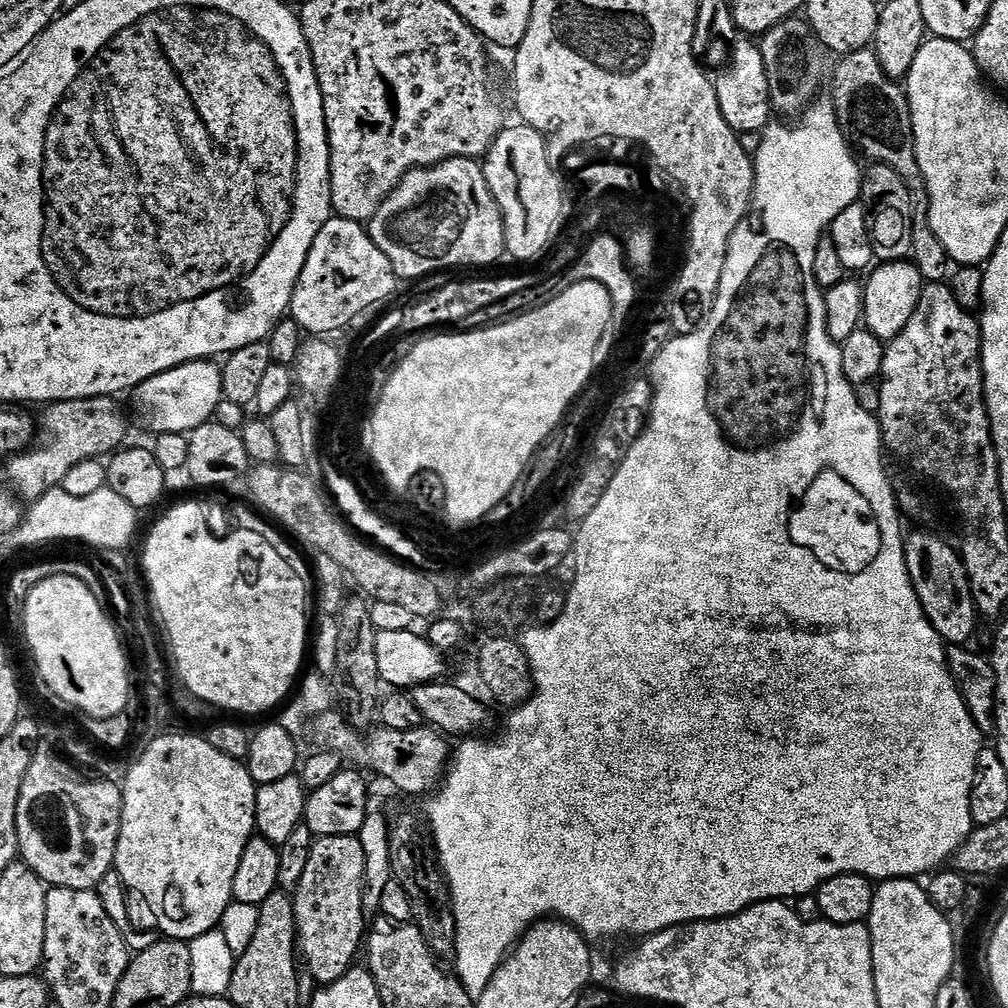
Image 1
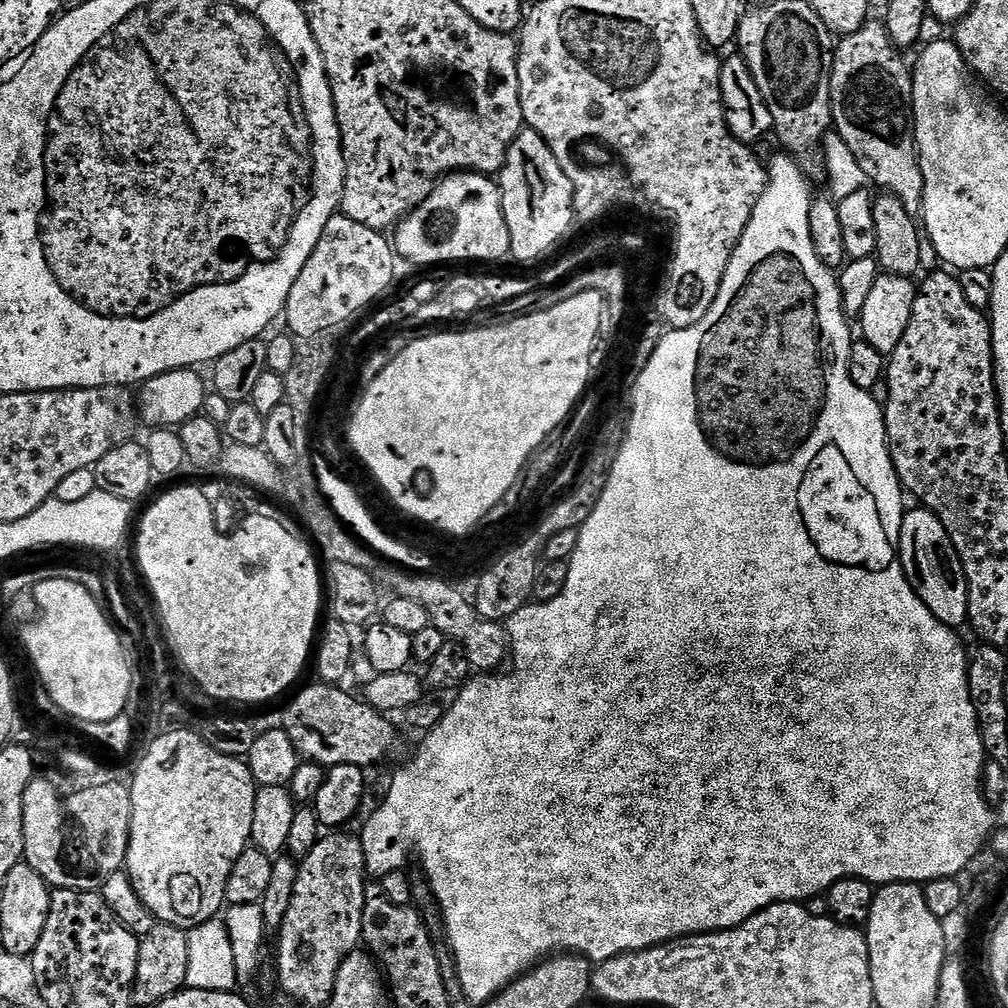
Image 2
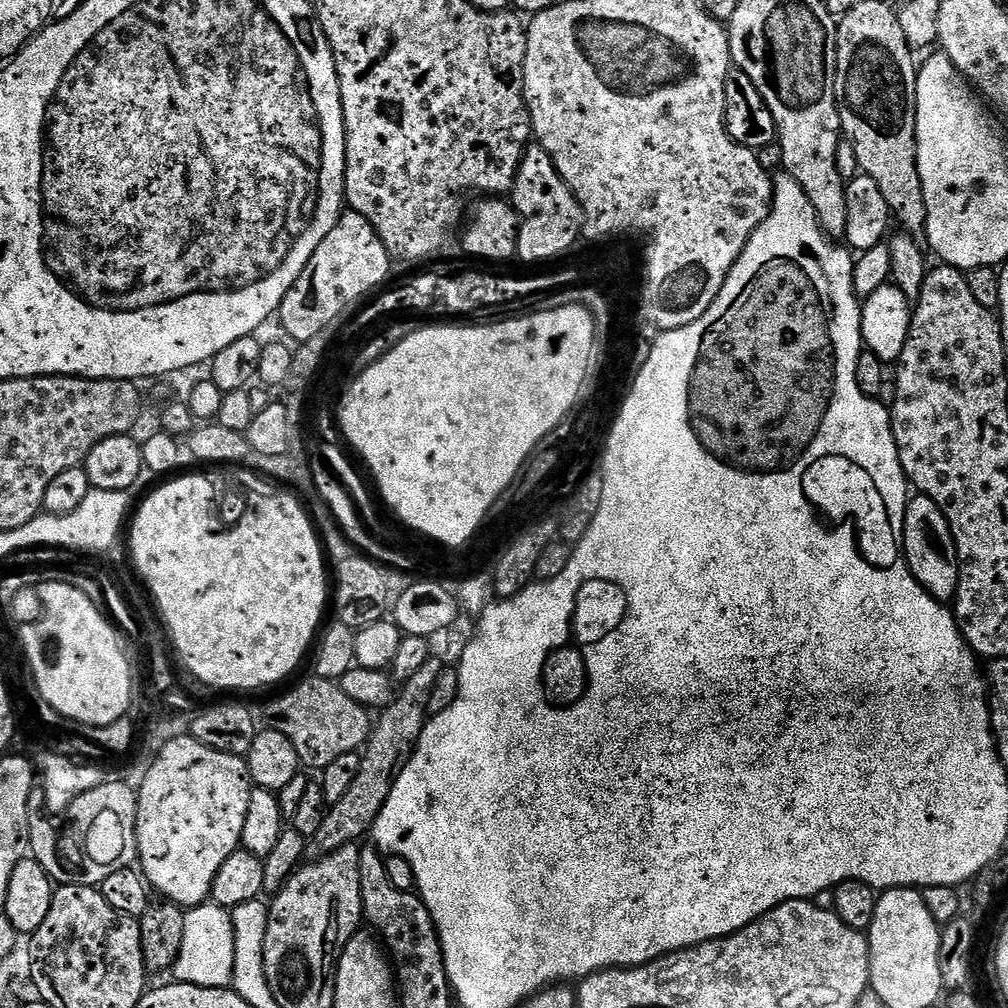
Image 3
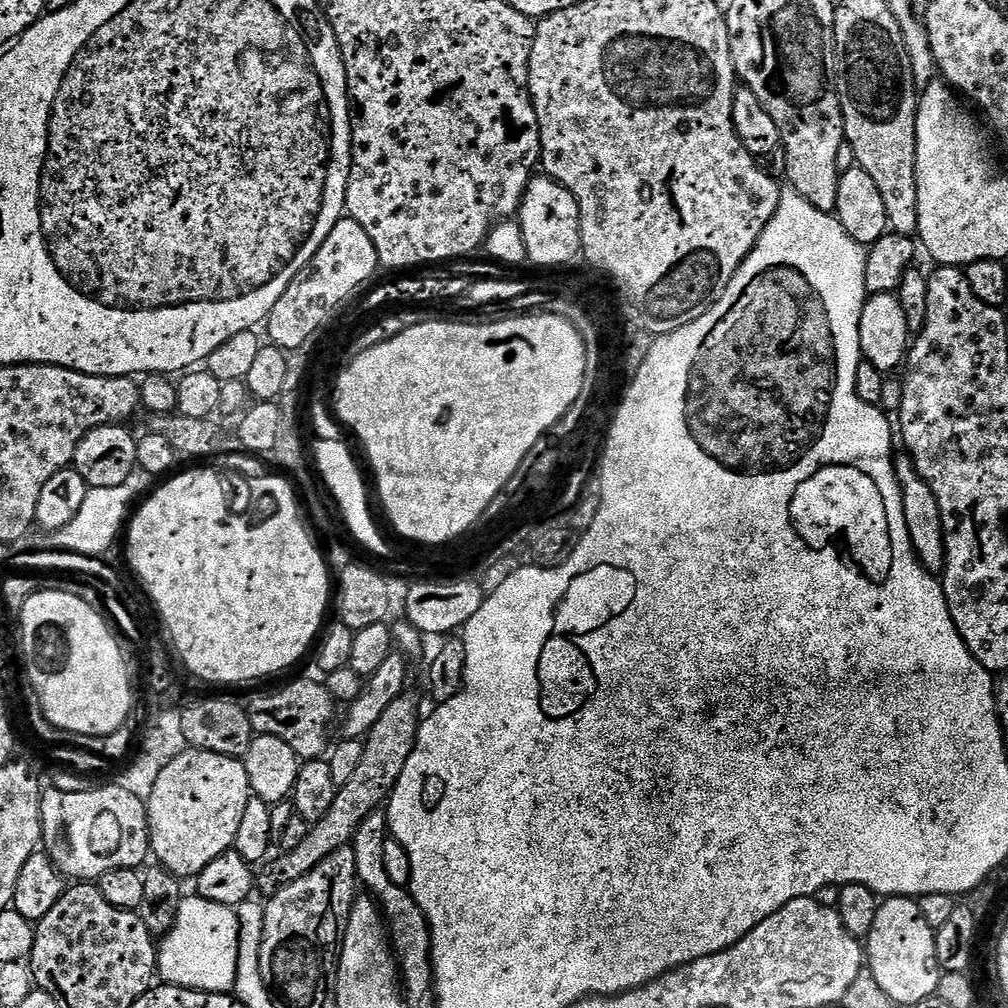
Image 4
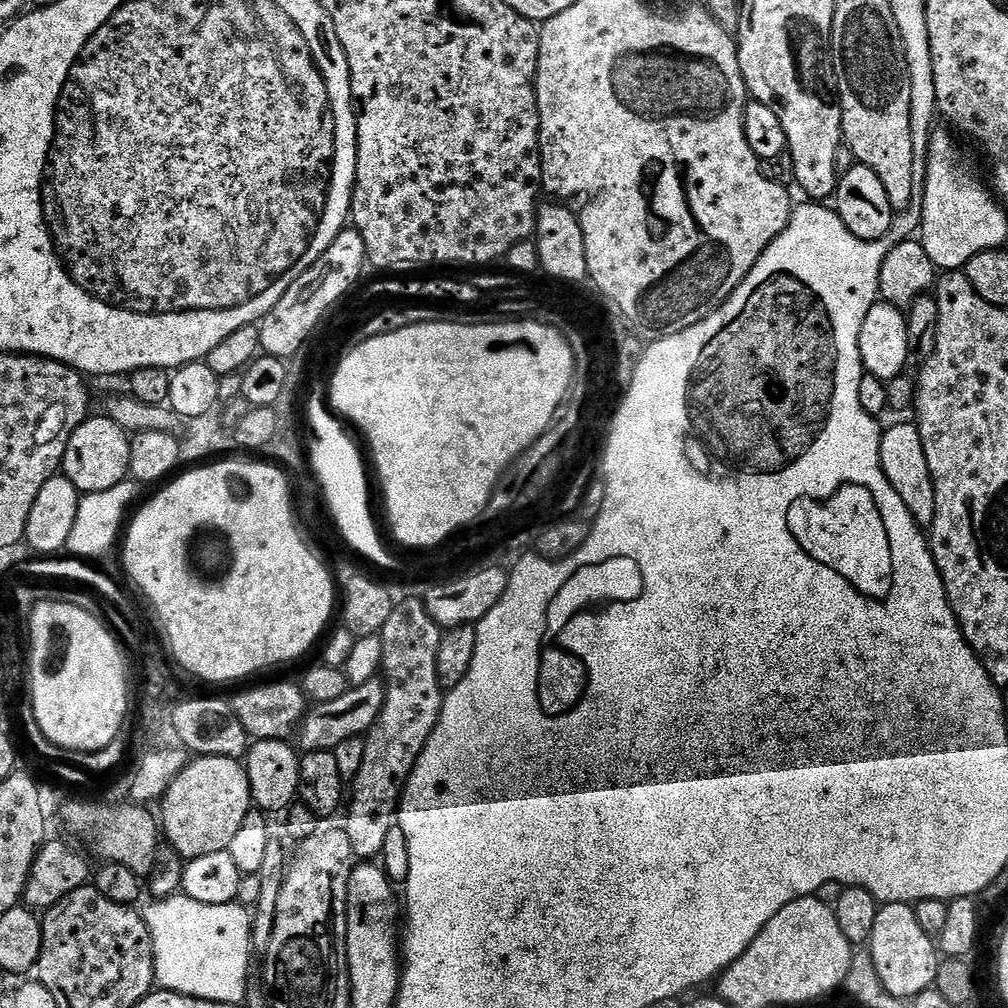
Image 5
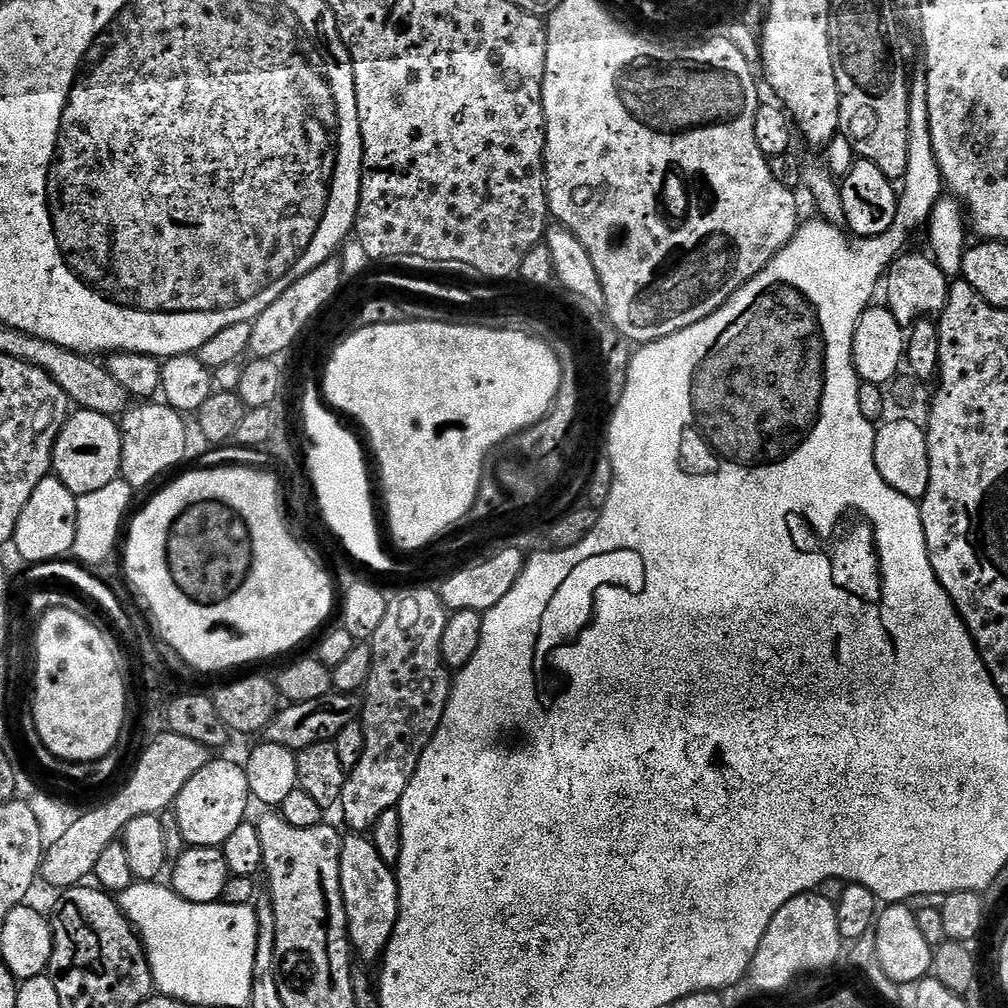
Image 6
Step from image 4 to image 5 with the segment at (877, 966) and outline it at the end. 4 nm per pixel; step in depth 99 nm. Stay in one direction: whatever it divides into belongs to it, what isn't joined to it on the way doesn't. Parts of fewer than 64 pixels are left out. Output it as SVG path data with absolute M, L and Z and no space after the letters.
M913 905L881 906L878 910L878 919L874 921L874 934L869 938L866 948L878 970L878 978L882 978L882 986L886 986L890 994L915 998L935 985L936 972L942 960L933 937L928 936L926 930L922 930L922 926L918 926Z

